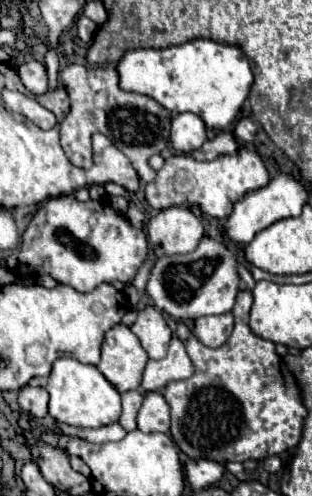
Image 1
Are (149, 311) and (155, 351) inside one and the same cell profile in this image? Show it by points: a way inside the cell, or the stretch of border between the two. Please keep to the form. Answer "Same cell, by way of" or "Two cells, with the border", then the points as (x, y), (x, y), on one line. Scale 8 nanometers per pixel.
Same cell, by way of (154, 323)

